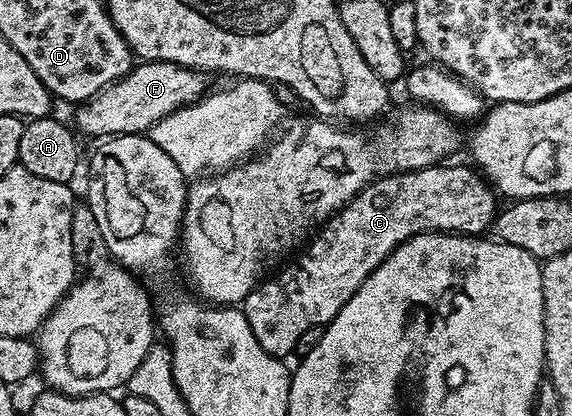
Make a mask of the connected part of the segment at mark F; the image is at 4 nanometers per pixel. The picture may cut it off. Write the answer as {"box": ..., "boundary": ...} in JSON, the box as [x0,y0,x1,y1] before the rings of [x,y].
{"box":[74,61,207,137],"boundary":[[[142,61],[130,68],[122,79],[117,79],[112,85],[100,89],[85,103],[77,104],[74,119],[78,122],[77,130],[86,135],[102,135],[98,137],[113,137],[116,135],[141,135],[149,132],[168,113],[186,107],[189,103],[207,94],[207,72],[195,71],[192,67],[181,67],[175,63],[155,63]]]}

